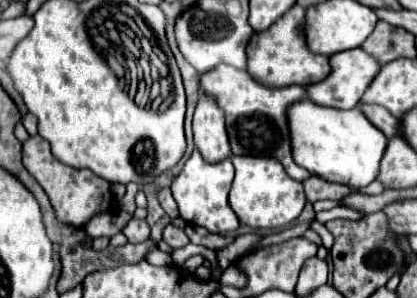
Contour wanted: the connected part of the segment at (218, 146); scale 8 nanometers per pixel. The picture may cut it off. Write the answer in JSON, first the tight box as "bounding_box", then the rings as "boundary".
{"bounding_box":[194,93,230,161],"boundary":[[[200,93],[194,111],[194,143],[206,161],[222,161],[230,155],[230,143],[224,125],[224,111],[220,109],[216,97]]]}

